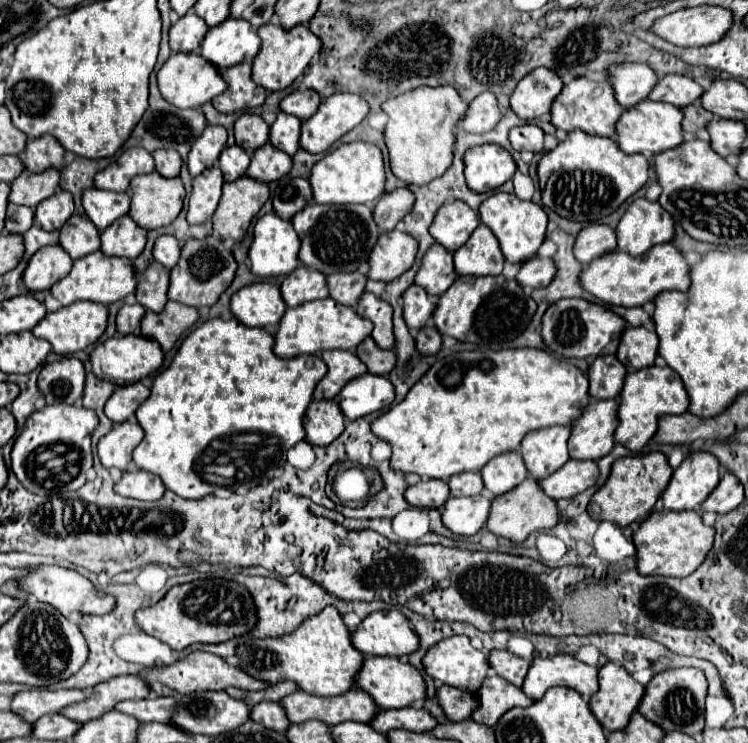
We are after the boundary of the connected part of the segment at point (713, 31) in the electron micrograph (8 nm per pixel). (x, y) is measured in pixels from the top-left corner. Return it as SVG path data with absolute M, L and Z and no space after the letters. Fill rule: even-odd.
M700 5L658 19L652 31L678 47L700 47L720 41L730 27L732 11L716 5Z

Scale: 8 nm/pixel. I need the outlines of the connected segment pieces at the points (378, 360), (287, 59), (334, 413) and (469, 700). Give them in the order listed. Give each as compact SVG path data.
M366 337L358 347L356 347L356 355L360 357L360 361L368 367L368 373L374 375L388 375L394 365L396 365L396 355L394 351L388 349L380 349L372 337Z
M268 23L258 29L258 35L262 39L262 47L252 63L252 79L270 91L286 89L296 77L300 77L308 69L310 61L320 53L320 47L322 47L316 35L302 25L296 25L286 31L280 25Z
M312 401L304 415L304 441L310 445L330 445L344 431L344 415L338 401Z
M442 685L438 689L438 701L450 721L466 721L478 707L478 699L474 695L450 685Z

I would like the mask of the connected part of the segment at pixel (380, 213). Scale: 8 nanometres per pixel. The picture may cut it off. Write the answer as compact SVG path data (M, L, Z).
M402 187L402 189L394 189L390 193L384 193L380 197L380 201L376 203L372 215L374 215L374 221L378 225L380 231L392 231L396 227L396 223L406 215L410 213L414 205L414 195L410 189Z

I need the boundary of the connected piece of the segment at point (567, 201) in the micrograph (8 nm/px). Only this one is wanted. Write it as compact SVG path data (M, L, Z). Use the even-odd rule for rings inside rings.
M580 129L568 133L552 151L538 161L538 181L542 203L560 217L596 223L616 211L632 193L648 181L648 161L642 155L626 155L608 137L588 135Z

